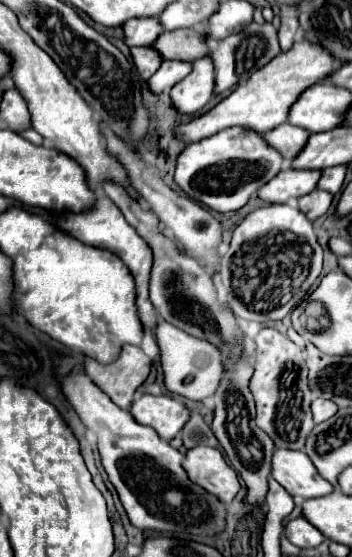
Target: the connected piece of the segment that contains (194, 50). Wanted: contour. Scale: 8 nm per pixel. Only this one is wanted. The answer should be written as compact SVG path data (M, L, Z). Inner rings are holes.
M194 28L164 32L154 40L152 48L162 56L162 60L192 62L192 60L208 54L208 44L206 44L204 36Z

